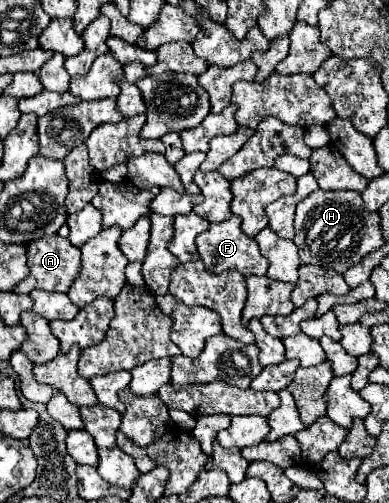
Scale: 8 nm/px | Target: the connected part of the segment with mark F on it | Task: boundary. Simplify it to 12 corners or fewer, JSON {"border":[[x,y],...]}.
{"border":[[238,216],[196,238],[206,270],[266,276],[268,260]]}

